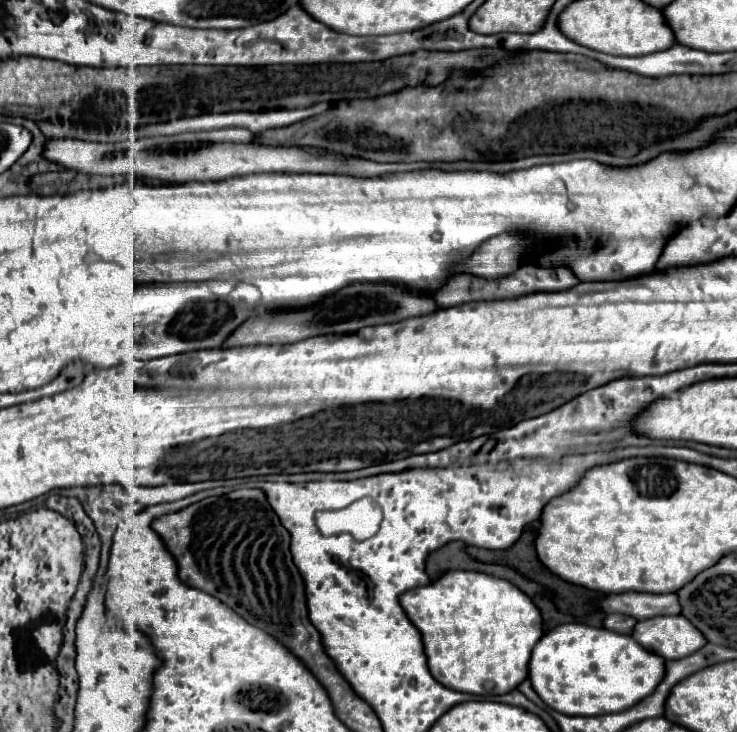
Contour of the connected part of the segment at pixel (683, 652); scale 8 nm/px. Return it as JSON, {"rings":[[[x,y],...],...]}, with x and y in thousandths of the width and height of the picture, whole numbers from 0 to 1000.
{"rings":[[[927,840],[886,843],[867,848],[859,862],[859,873],[878,889],[897,895],[900,900],[932,898],[959,878],[959,873],[929,846]]]}

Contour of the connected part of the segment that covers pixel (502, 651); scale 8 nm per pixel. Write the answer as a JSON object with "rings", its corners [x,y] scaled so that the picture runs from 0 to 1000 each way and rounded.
{"rings":[[[609,780],[596,794],[585,796],[585,799],[566,802],[566,805],[558,805],[558,807],[547,810],[541,821],[544,821],[544,829],[550,832],[552,843],[560,848],[560,854],[574,867],[574,881],[577,881],[577,895],[579,895],[579,906],[582,906],[585,922],[596,933],[601,933],[604,939],[617,941],[617,944],[628,944],[628,947],[645,947],[645,949],[682,949],[682,947],[691,947],[691,944],[701,941],[715,928],[720,889],[729,881],[729,876],[737,870],[737,843],[734,843],[731,832],[726,829],[726,824],[720,821],[720,816],[715,810],[710,810],[701,799],[691,796],[688,791],[677,791],[677,788],[661,786],[661,783],[647,783],[647,780]]]}

